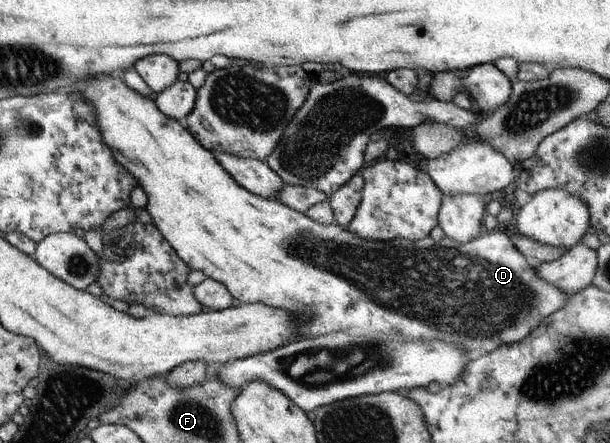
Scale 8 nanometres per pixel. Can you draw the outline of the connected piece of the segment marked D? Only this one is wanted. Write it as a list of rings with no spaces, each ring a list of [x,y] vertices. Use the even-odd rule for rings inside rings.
[[[103,75],[101,79],[92,79],[85,82],[82,97],[89,105],[92,105],[97,129],[100,130],[101,139],[104,144],[113,151],[113,157],[137,180],[138,185],[147,193],[147,205],[145,209],[151,215],[153,225],[157,226],[164,237],[173,246],[173,249],[180,255],[181,259],[193,270],[203,271],[208,278],[221,282],[232,296],[242,301],[243,304],[264,303],[268,306],[287,308],[290,312],[309,312],[317,309],[317,317],[300,330],[302,339],[307,336],[323,336],[335,331],[345,331],[353,333],[351,336],[373,338],[381,335],[393,335],[393,333],[403,333],[407,339],[417,341],[417,339],[445,339],[451,343],[461,343],[465,345],[470,353],[470,357],[477,359],[500,347],[501,344],[512,344],[525,339],[532,334],[532,331],[542,324],[546,316],[555,313],[556,308],[560,308],[568,297],[559,288],[551,285],[548,281],[542,280],[533,269],[533,264],[518,250],[506,228],[484,231],[477,239],[466,244],[450,240],[447,236],[439,241],[434,241],[431,237],[423,240],[411,241],[397,239],[386,242],[376,242],[373,240],[362,240],[356,234],[352,234],[346,227],[335,224],[322,224],[313,221],[307,214],[299,210],[291,209],[277,200],[268,200],[246,190],[239,185],[236,179],[218,162],[212,151],[206,150],[192,136],[189,129],[182,127],[177,120],[167,117],[161,113],[156,100],[144,96],[141,92],[130,88],[121,77]]]

